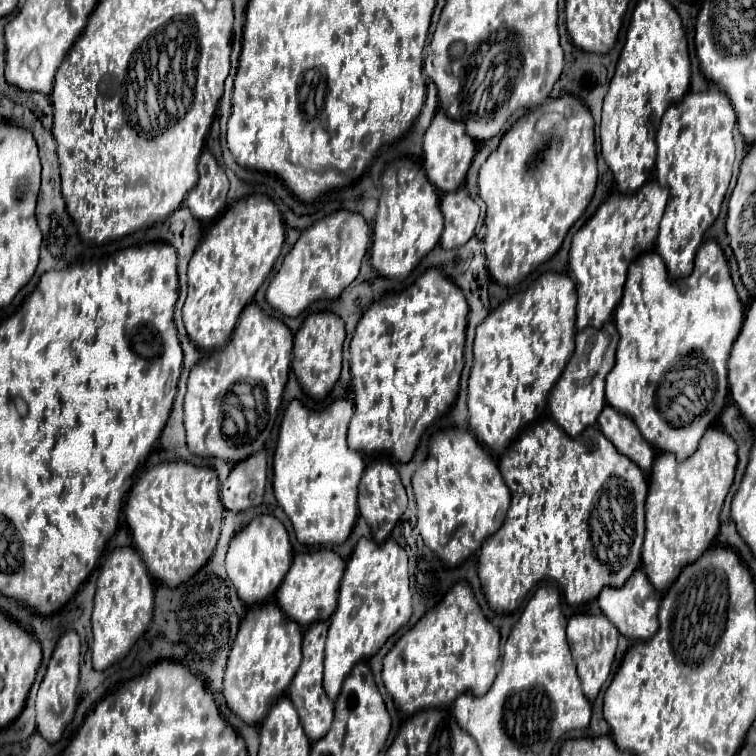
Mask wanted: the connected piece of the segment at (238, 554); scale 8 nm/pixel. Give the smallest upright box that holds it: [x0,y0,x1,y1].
[227,514,291,606]

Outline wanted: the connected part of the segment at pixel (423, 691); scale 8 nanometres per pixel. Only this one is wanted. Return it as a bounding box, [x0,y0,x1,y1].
[383,580,499,716]

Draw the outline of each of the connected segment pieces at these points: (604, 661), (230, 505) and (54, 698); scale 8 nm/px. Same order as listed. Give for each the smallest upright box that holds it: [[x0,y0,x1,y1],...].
[[567,614,617,700],[221,450,267,512],[37,630,79,744]]

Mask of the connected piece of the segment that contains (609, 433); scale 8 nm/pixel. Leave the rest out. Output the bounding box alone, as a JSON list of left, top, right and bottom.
[597,404,655,472]

